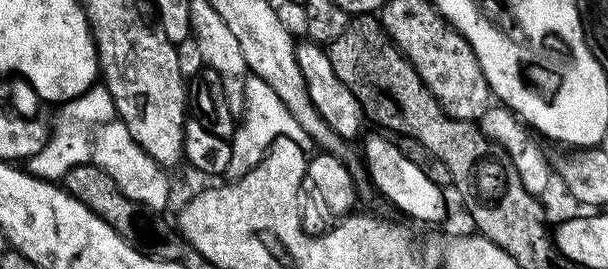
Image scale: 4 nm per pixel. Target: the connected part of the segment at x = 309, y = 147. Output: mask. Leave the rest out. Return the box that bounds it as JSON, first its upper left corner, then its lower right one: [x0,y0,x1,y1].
[224,74,315,181]

